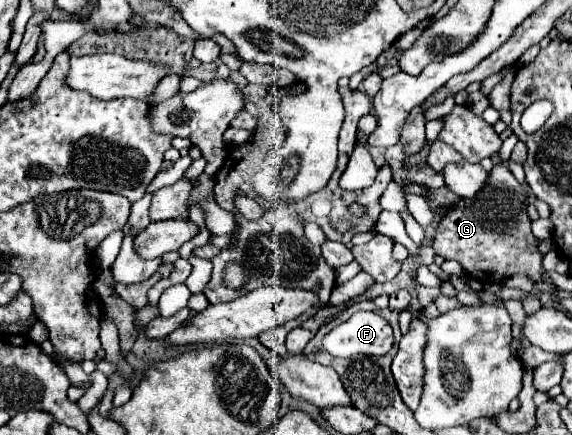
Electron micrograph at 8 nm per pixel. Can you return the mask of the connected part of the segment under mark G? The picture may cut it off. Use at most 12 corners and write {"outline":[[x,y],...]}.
{"outline":[[495,165],[435,253],[483,285],[539,279],[527,191]]}

